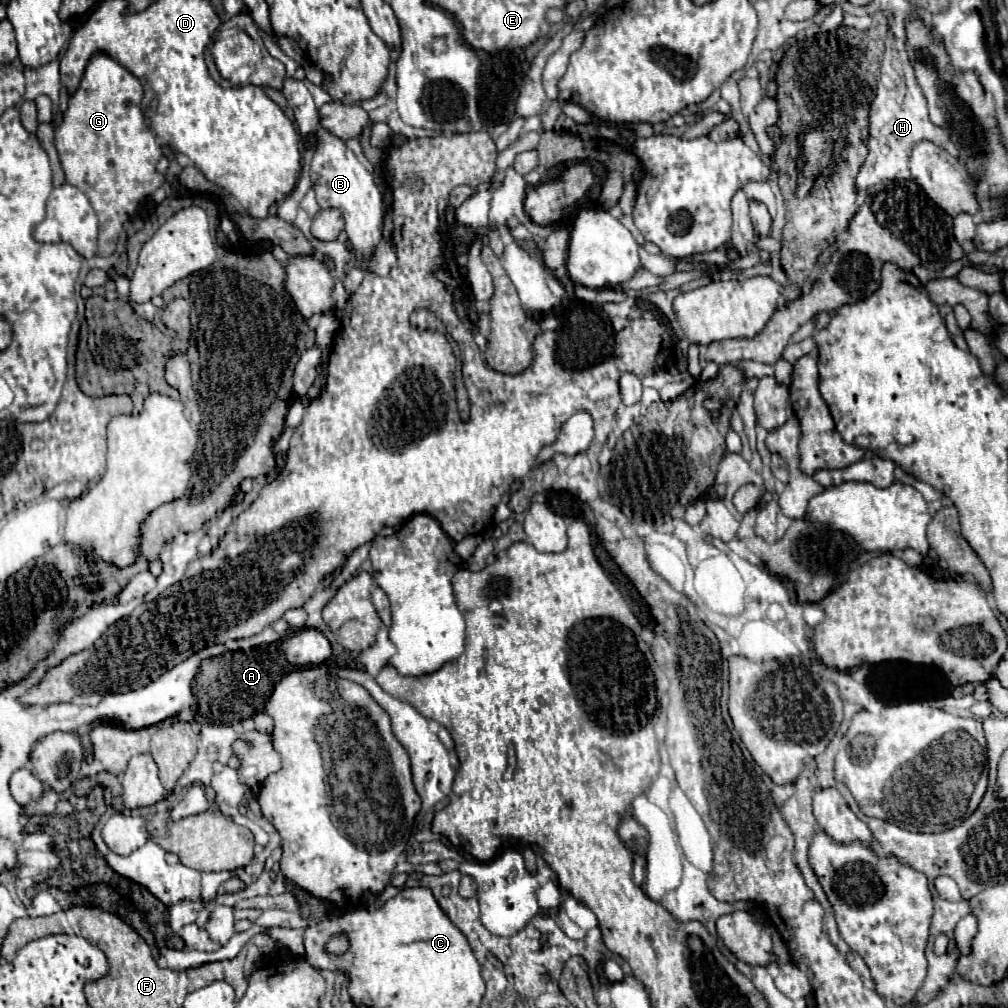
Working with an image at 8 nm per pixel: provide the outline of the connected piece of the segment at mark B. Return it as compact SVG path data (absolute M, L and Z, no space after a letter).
M320 126L318 130L320 139L314 152L314 158L310 162L310 178L312 188L316 192L316 200L320 208L336 208L342 212L346 220L346 234L356 250L358 264L362 266L362 258L370 254L376 244L382 238L382 224L384 224L384 196L382 190L374 184L372 174L360 164L360 160L354 156L348 146L336 138L332 132Z

